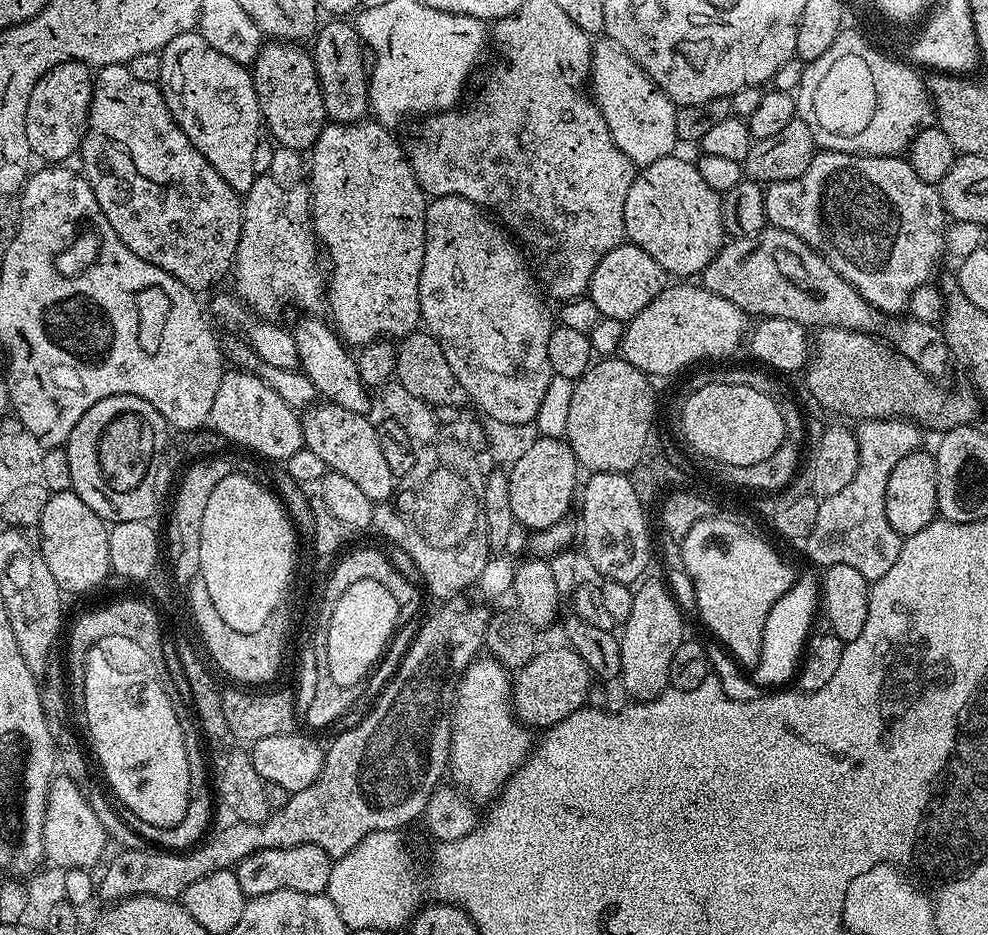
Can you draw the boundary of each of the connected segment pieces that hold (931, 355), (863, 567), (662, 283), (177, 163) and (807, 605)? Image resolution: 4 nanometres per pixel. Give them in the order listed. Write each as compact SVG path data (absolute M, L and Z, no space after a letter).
M765 226L753 236L738 236L729 239L702 273L702 286L722 298L726 302L734 302L749 317L752 318L782 318L803 324L812 330L821 328L845 328L865 334L879 333L883 326L887 343L906 358L918 361L920 369L930 378L941 378L948 372L950 353L944 341L941 329L935 324L924 324L911 318L888 318L885 313L876 308L869 300L864 300L862 294L846 278L842 278L830 266L830 262L821 256L816 249L811 248L806 241L798 238L798 234L790 234L781 228Z
M903 418L866 420L857 423L854 431L858 442L858 470L838 494L820 500L814 530L803 541L802 548L819 566L850 566L858 570L862 578L874 582L898 562L898 554L904 545L894 526L890 526L890 518L886 518L886 482L890 482L894 466L898 466L906 454L921 447L922 432L912 421Z
M622 242L614 250L598 262L594 274L588 283L586 295L592 299L594 306L598 306L601 317L618 319L623 322L633 320L658 294L666 287L666 273L646 250L642 250L636 244L631 242Z
M127 64L103 65L92 82L88 128L78 160L84 163L82 175L90 190L94 190L106 222L138 258L166 270L166 274L178 278L182 286L197 294L214 287L227 272L229 275L233 271L240 241L241 197L186 138L182 126L170 114L159 84L134 78Z
M797 577L790 590L771 607L763 627L762 655L758 666L752 670L755 682L760 686L778 688L795 677L803 655L814 614L820 606L820 582L814 578Z

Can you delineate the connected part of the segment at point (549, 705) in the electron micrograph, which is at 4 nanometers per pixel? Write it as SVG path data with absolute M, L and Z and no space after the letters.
M571 647L548 648L537 651L536 657L525 668L515 673L512 685L512 710L517 720L529 729L547 730L562 718L574 714L587 705L587 694L593 687L594 677L586 662Z

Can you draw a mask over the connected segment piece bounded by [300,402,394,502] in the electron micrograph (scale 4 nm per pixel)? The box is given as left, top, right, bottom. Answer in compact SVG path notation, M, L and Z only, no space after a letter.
M317 402L300 416L300 425L304 431L304 447L314 450L322 462L333 472L350 478L373 502L388 502L394 496L394 477L390 466L386 466L386 457L382 455L382 446L378 446L376 424L368 416L342 410L342 406L327 402Z

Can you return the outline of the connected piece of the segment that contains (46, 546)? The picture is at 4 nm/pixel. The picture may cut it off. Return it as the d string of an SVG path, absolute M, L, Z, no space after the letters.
M57 492L49 497L38 525L38 547L44 556L46 566L50 566L50 574L54 574L54 582L58 582L58 586L65 593L88 592L110 576L109 531L109 525L101 520L98 514L94 514L94 510L90 510L90 506L86 506L86 502L82 502L82 498L78 498L75 492Z

